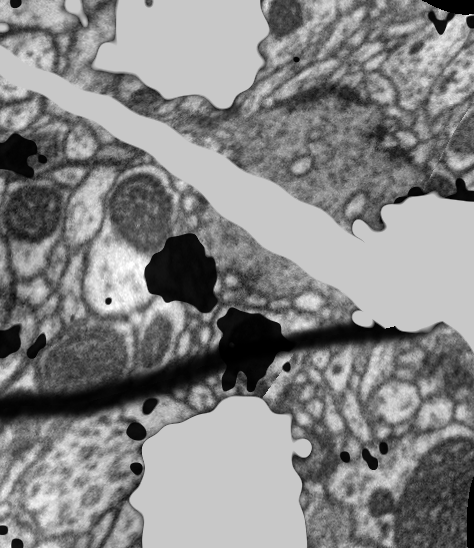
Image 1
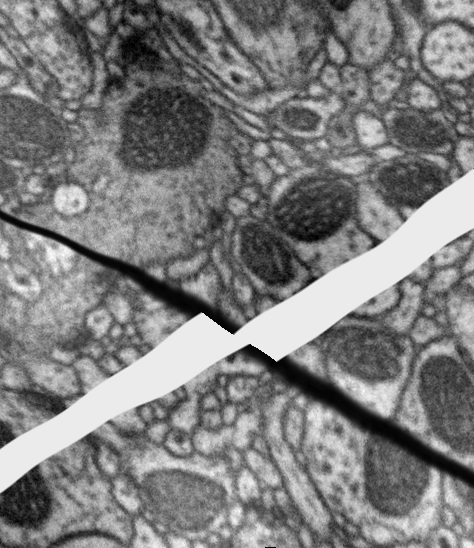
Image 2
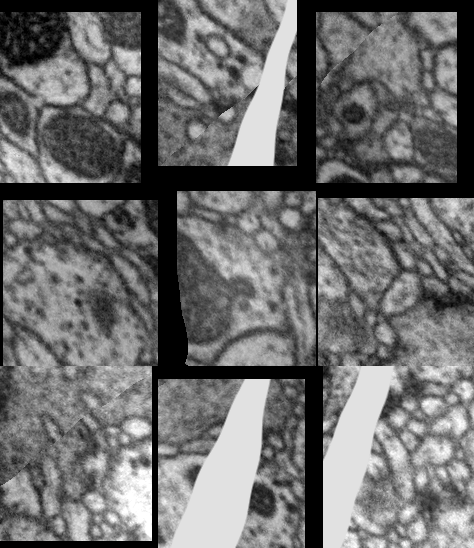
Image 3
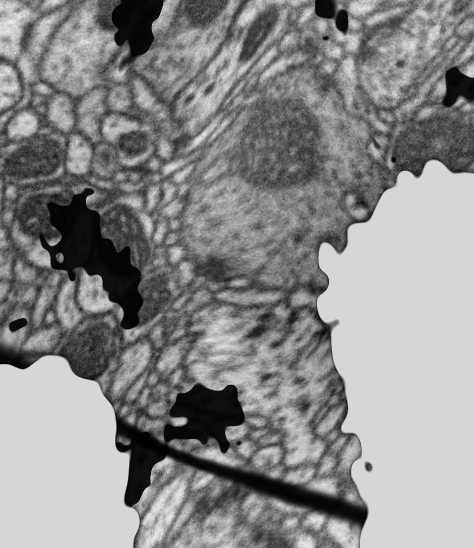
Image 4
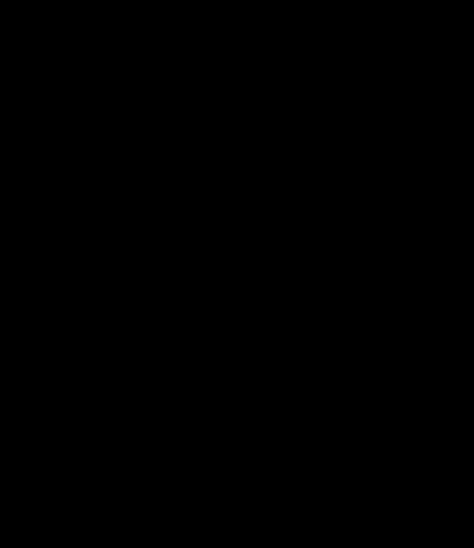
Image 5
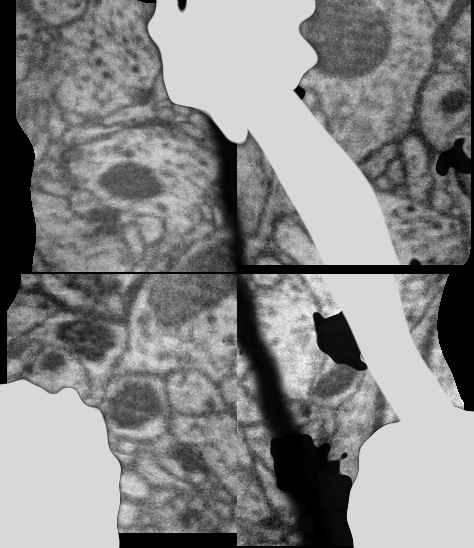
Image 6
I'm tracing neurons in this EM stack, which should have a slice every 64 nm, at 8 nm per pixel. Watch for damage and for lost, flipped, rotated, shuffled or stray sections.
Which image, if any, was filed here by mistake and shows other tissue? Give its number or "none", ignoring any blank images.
6

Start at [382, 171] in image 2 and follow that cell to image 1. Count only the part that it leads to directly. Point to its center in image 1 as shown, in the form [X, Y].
[33, 213]

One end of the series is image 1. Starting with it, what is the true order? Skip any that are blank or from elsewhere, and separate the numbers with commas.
1, 3, 4, 2

